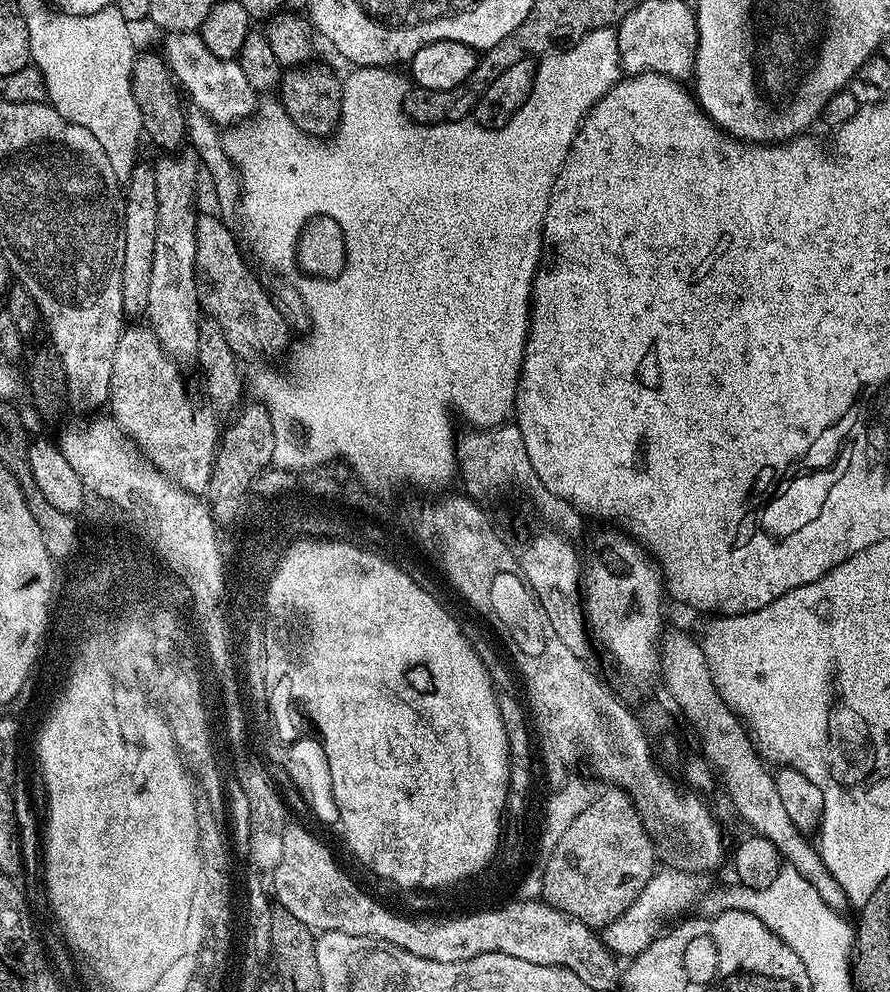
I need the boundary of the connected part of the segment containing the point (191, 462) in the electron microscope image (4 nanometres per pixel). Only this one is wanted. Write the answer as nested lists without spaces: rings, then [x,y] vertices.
[[[140,326],[127,327],[121,333],[118,347],[114,350],[113,367],[110,370],[110,390],[107,407],[109,415],[120,431],[140,454],[160,472],[167,475],[186,473],[185,483],[192,493],[202,494],[212,485],[213,465],[220,443],[218,436],[219,413],[213,405],[207,405],[203,416],[196,416],[196,410],[186,392],[179,365],[164,351],[160,343],[153,343],[148,336],[140,336]]]

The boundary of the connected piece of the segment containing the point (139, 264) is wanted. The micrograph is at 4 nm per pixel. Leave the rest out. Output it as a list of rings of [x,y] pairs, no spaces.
[[[138,166],[126,185],[124,195],[125,257],[120,264],[122,274],[122,306],[125,317],[132,318],[145,311],[150,298],[150,273],[154,267],[154,238],[158,230],[158,190],[156,174],[151,167]]]

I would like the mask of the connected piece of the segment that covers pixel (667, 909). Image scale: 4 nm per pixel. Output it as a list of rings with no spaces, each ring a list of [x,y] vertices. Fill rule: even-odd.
[[[664,866],[657,869],[642,893],[625,910],[601,929],[601,940],[613,955],[623,958],[637,956],[674,921],[681,919],[698,900],[706,888],[707,877],[699,872],[686,872],[680,868]]]

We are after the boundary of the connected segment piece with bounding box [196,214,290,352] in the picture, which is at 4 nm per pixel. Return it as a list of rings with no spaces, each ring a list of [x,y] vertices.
[[[216,214],[196,217],[196,296],[203,315],[224,332],[236,350],[245,344],[256,352],[283,351],[290,342],[289,324],[279,312],[273,297],[268,297],[263,286],[256,281],[253,265],[244,261],[245,253],[238,240],[236,245],[231,230],[218,217]]]

